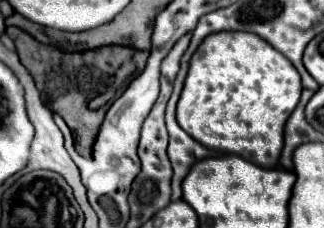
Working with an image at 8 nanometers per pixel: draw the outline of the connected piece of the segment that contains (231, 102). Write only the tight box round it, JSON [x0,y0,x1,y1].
[177,31,301,167]

